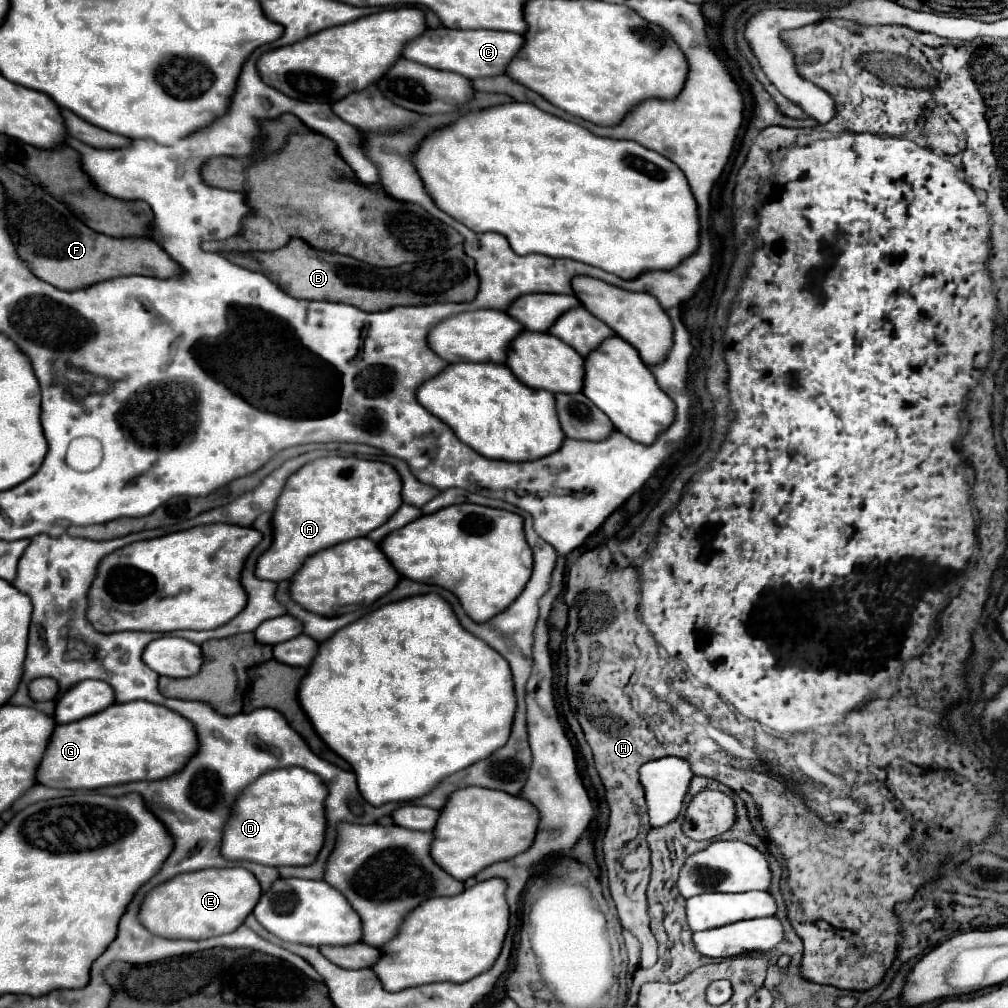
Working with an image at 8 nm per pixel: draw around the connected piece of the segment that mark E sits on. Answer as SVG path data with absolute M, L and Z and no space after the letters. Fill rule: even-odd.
M205 868L201 872L185 872L155 886L139 906L139 922L161 938L203 940L209 936L233 932L251 914L261 886L257 878L241 868Z

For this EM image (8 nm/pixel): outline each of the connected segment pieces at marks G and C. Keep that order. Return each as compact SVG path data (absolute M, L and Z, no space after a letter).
M133 700L125 704L111 704L93 716L81 718L69 724L57 724L45 748L43 760L37 766L37 782L49 788L69 788L69 790L95 790L103 786L115 786L135 780L161 780L175 774L185 766L187 758L197 750L197 736L193 734L193 724L185 722L177 712L149 704L145 700Z
M429 28L425 34L407 42L403 48L403 58L433 66L437 70L453 70L465 74L465 78L483 78L497 76L505 72L505 66L523 46L523 36L513 32L497 30L451 30L451 28Z

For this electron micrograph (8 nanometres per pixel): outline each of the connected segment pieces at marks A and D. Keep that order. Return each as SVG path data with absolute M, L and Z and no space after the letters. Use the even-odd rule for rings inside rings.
M323 456L293 472L273 512L273 542L257 558L255 576L271 582L289 580L309 554L333 544L367 536L385 524L403 504L401 478L391 464L355 456Z
M279 768L261 774L253 784L249 784L233 804L231 818L223 828L221 838L221 856L227 860L251 860L265 866L307 866L311 864L323 844L325 832L325 816L323 816L323 800L327 796L325 784L315 778L305 768Z

